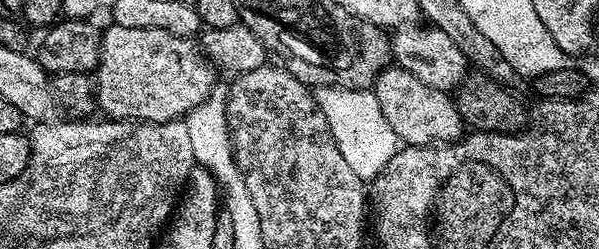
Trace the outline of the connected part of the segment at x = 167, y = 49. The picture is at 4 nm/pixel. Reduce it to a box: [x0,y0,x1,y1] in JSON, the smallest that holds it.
[95,24,214,123]

